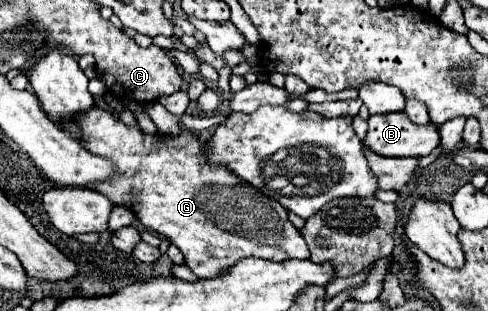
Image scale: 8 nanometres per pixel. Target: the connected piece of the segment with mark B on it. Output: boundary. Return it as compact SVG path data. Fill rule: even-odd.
M405 112L373 114L367 120L369 130L363 146L381 156L427 156L439 144L439 128L433 124L417 126L407 120Z

